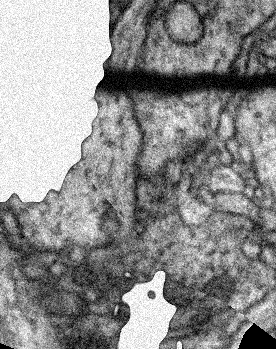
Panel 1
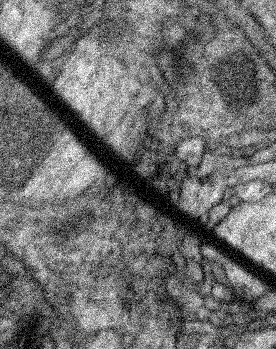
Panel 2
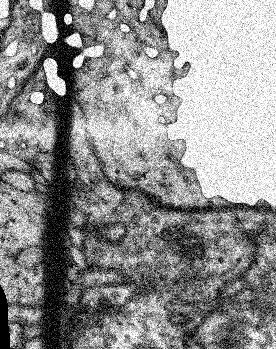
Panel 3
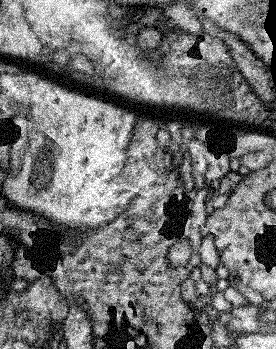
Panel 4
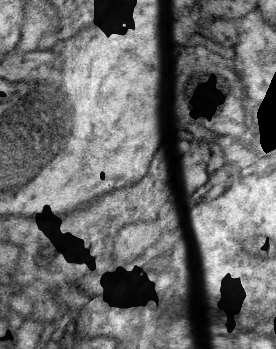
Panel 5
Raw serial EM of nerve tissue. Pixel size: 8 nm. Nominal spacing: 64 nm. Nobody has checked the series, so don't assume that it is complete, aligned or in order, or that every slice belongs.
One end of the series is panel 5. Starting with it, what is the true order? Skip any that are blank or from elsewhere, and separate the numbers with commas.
5, 3, 2, 4, 1

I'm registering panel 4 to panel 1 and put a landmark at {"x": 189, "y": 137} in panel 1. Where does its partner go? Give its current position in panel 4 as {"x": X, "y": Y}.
{"x": 169, "y": 182}

